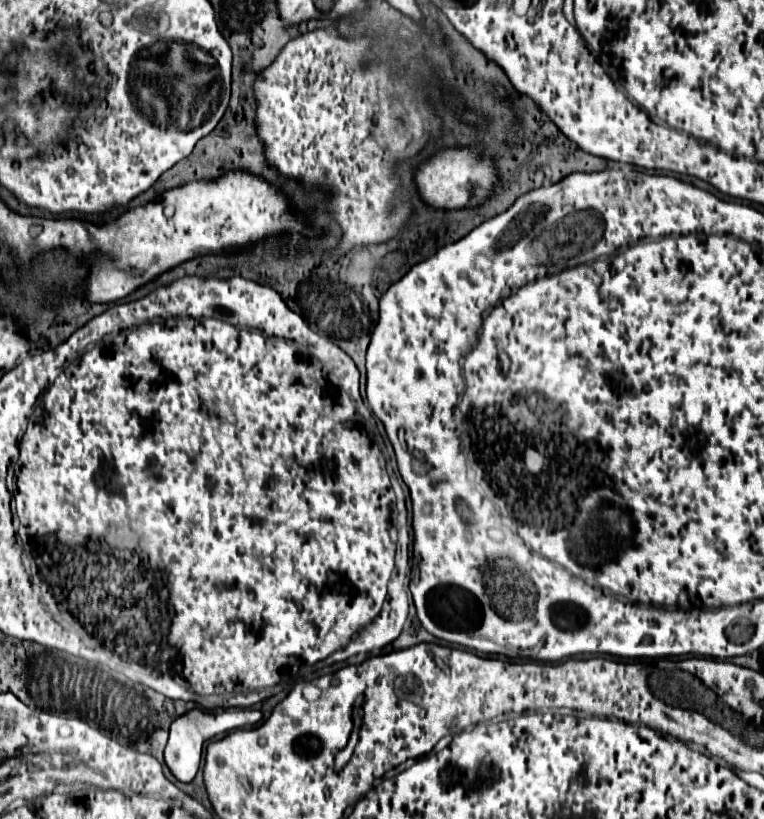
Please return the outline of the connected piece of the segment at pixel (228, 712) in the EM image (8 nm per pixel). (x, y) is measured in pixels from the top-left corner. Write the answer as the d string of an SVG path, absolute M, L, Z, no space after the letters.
M192 708L172 722L170 738L168 738L168 744L164 750L164 762L180 782L192 782L200 770L202 750L210 740L214 740L216 736L226 734L230 730L236 730L236 728L254 726L254 724L258 724L258 720L262 720L260 710L236 710L236 708L202 710L202 708Z

